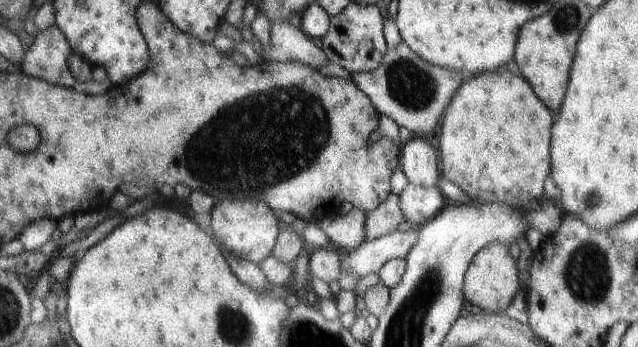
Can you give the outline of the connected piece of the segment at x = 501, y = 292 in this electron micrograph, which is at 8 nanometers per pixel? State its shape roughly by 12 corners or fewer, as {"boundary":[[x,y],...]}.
{"boundary":[[511,248],[482,249],[467,274],[475,308],[505,313],[519,291]]}

